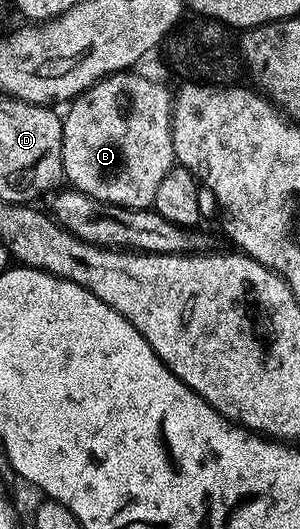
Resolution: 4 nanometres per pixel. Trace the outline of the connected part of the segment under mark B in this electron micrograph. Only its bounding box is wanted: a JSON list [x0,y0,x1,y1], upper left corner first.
[62,72,178,210]

